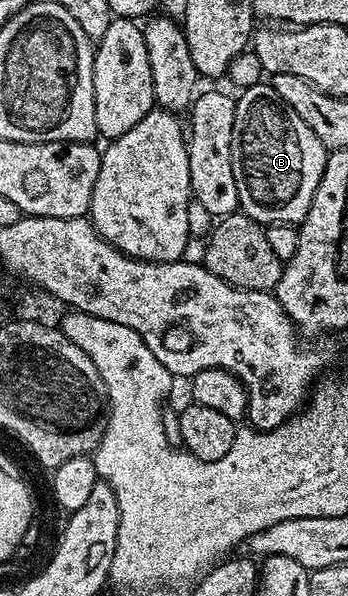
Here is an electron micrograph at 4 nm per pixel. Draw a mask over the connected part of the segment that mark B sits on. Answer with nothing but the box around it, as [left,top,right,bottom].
[233,82,328,226]

